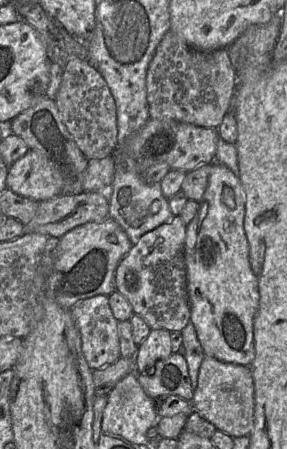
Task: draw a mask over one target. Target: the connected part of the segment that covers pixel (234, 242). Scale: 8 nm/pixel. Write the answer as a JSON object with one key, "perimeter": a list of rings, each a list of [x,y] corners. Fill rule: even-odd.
{"perimeter":[[[219,162],[212,164],[208,186],[196,215],[186,226],[185,264],[190,321],[206,356],[250,366],[255,357],[254,318],[259,306],[259,289],[250,265],[249,243],[244,231],[245,195],[238,175]]]}

